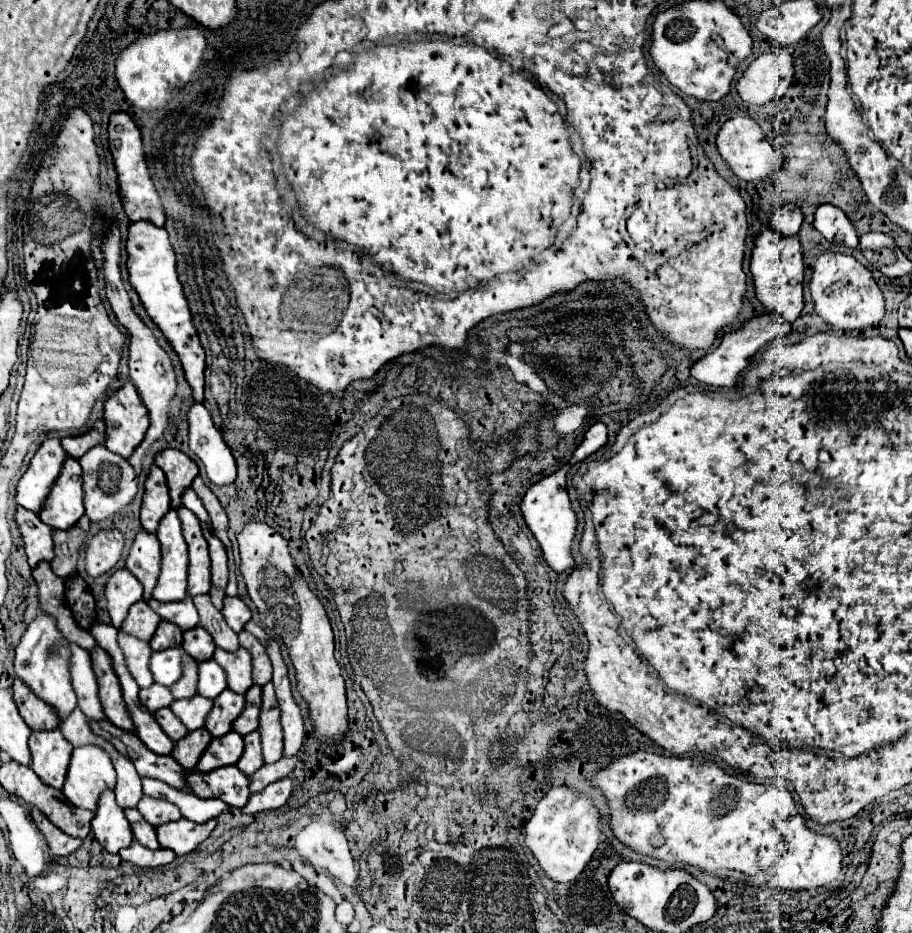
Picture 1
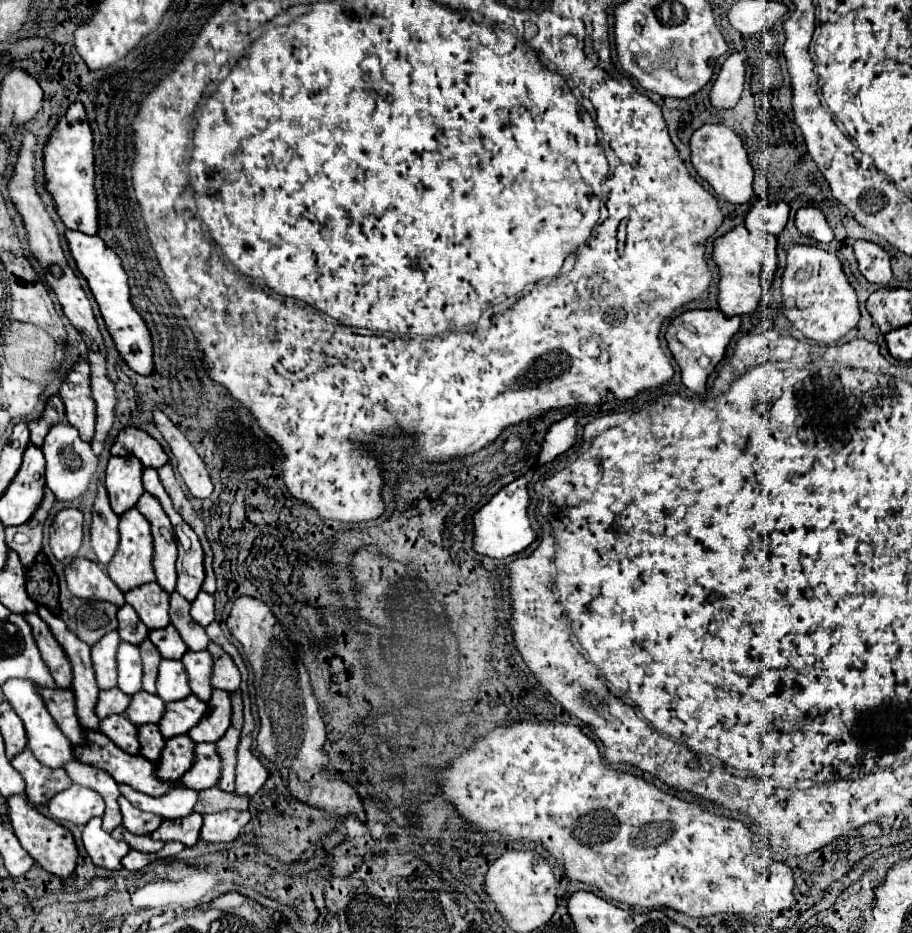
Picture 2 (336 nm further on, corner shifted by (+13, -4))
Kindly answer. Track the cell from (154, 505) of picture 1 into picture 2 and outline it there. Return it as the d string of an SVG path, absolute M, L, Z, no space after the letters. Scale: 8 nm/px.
M112 456L106 470L106 488L110 496L110 506L116 514L124 514L134 508L138 498L146 492L142 486L142 462L134 456L118 458Z

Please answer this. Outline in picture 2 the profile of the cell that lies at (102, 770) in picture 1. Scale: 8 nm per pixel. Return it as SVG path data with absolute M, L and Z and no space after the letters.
M72 784L70 788L58 792L48 802L48 808L54 820L68 820L84 826L90 818L104 814L104 798L96 790Z

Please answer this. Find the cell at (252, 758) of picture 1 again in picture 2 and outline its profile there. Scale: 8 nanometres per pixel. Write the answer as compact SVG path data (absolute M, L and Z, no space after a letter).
M198 744L194 754L194 766L180 778L180 782L192 790L204 790L218 784L222 774L222 760L216 752L216 744Z

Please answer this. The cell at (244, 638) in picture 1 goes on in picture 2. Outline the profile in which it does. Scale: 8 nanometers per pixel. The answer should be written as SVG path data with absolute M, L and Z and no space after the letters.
M210 642L208 644L208 652L214 658L214 674L212 674L212 686L220 688L220 690L228 690L234 692L240 688L240 670L234 664L234 660L230 658L230 654L226 654L218 644Z

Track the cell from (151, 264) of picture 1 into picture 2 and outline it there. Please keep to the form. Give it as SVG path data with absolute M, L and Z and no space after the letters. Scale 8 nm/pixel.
M68 230L66 238L70 244L72 258L76 260L78 270L88 280L88 286L100 306L102 318L106 322L110 336L116 342L118 352L132 370L136 370L142 376L150 376L154 372L154 342L142 314L130 302L130 284L128 284L128 274L122 266L122 258L100 236L88 236L82 232Z

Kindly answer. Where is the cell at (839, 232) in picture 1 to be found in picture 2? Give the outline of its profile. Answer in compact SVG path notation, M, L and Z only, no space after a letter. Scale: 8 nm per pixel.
M800 208L796 212L796 228L822 244L828 244L834 240L834 232L826 222L826 216L820 208Z

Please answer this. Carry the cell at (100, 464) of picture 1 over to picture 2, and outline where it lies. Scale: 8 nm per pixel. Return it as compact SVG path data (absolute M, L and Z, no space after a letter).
M60 422L52 426L44 440L42 452L46 458L46 474L44 474L46 486L54 492L56 500L62 500L62 502L76 500L88 492L90 480L98 470L98 456L90 450L90 444L80 438L74 426L70 426L68 422Z

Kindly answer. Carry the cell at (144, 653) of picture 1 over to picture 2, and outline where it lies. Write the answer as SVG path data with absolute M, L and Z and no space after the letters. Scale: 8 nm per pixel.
M118 632L106 634L98 644L92 648L92 662L94 662L94 672L96 672L96 682L102 690L114 688L118 682L118 668L116 668L116 658L114 654L118 652L122 638Z

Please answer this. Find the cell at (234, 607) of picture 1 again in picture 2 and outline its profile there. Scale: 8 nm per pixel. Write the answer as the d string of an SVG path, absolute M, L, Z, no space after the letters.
M200 592L198 598L192 602L190 614L200 626L208 626L210 622L214 622L214 598L206 592Z

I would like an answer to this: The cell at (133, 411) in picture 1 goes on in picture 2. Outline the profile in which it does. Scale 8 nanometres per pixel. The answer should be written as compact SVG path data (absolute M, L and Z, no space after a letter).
M78 362L70 372L66 382L60 386L60 396L66 406L68 422L80 432L86 442L92 442L96 430L96 410L90 390L90 366L88 362Z

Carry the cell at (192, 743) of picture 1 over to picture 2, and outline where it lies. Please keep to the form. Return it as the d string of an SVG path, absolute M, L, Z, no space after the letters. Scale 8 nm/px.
M156 724L138 726L138 738L140 738L140 754L150 762L158 762L166 746L166 738L162 738L158 726Z

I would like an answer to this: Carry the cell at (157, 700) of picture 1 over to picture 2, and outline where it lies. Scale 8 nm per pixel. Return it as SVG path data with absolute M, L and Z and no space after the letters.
M118 688L100 690L96 714L98 714L98 718L106 718L112 714L124 714L126 706L130 706L130 696L122 694L122 690L118 690Z

